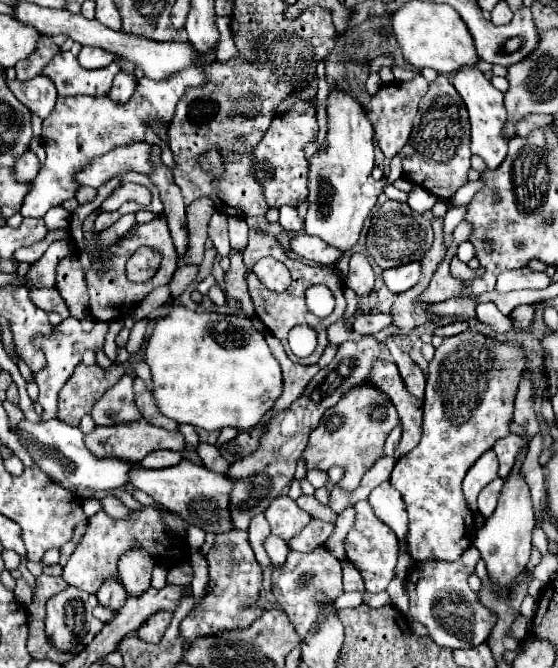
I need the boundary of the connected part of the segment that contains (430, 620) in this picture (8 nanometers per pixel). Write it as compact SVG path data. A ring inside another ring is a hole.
M468 547L460 559L452 561L452 563L446 563L446 561L426 561L426 563L414 563L408 577L406 577L406 593L410 597L410 611L408 611L408 617L414 619L414 621L420 621L426 625L428 629L428 635L430 639L440 645L440 647L448 647L448 649L468 649L468 647L476 647L480 643L484 643L488 637L490 637L490 631L494 629L494 623L496 623L496 615L486 609L476 593L468 587L468 575L474 573L474 565L476 561L480 559L480 551L476 547Z

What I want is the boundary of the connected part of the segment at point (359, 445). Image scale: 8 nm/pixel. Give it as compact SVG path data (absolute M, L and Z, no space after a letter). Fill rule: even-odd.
M360 383L358 387L352 387L338 405L328 409L318 427L310 433L308 445L302 453L308 469L322 469L328 471L330 467L338 465L344 467L344 477L338 486L346 491L354 491L360 485L362 475L374 465L378 457L384 455L384 443L390 431L398 425L398 413L396 407L390 405L390 399L382 395L376 387L370 387L370 383Z

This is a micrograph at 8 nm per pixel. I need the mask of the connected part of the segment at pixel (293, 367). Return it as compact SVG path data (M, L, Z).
M270 333L266 335L266 341L268 341L268 345L270 345L272 355L278 359L278 363L280 363L280 367L282 367L282 377L284 377L284 391L282 391L280 399L274 403L274 407L272 407L272 411L270 411L270 419L274 419L276 413L288 409L288 407L302 395L302 391L306 389L308 381L318 373L320 367L318 367L318 365L308 365L308 367L304 367L304 365L292 363L292 361L288 359L288 355L284 353L282 343L280 343L274 335L270 335Z

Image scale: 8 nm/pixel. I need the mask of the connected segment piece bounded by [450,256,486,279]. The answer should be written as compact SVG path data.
M457 256L452 257L452 263L450 263L450 273L452 277L458 277L458 279L476 279L476 277L482 277L484 275L484 267L478 267L478 269L470 269L466 263L462 263Z

